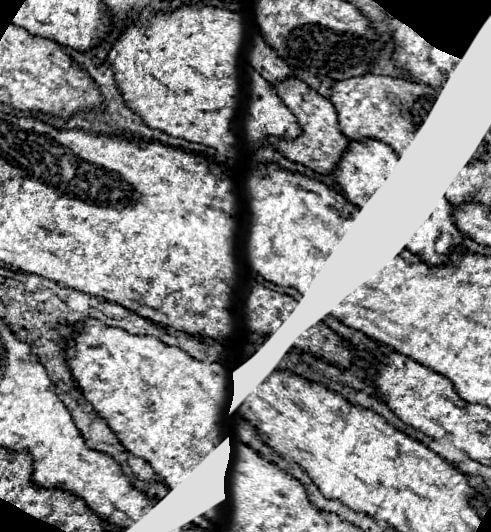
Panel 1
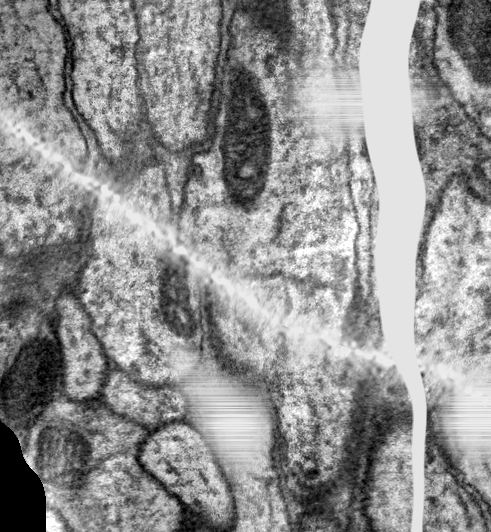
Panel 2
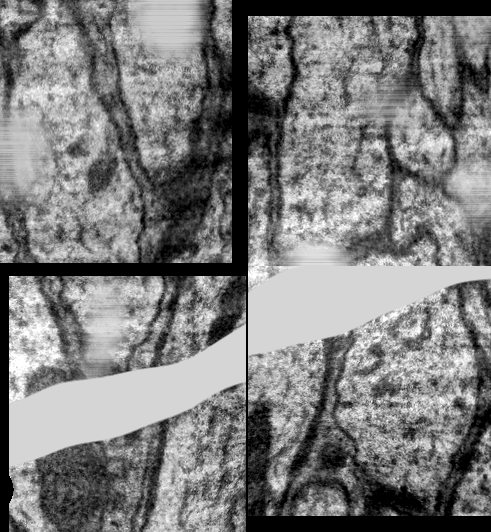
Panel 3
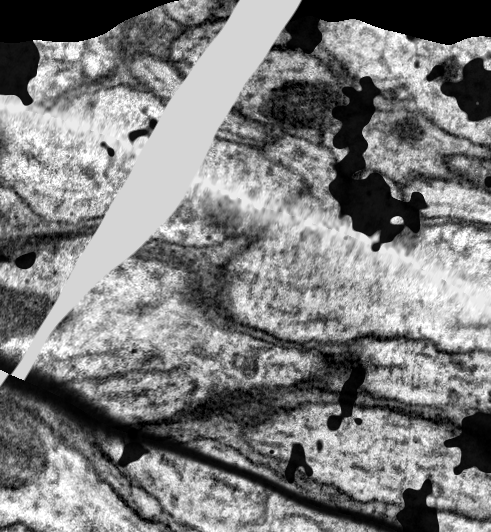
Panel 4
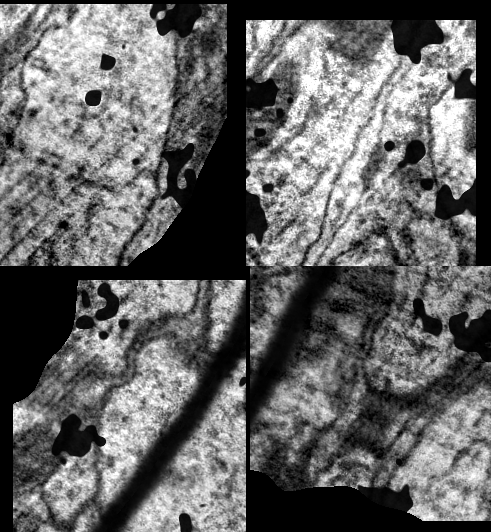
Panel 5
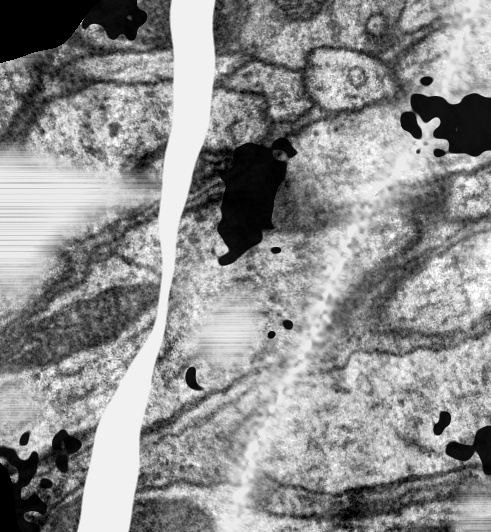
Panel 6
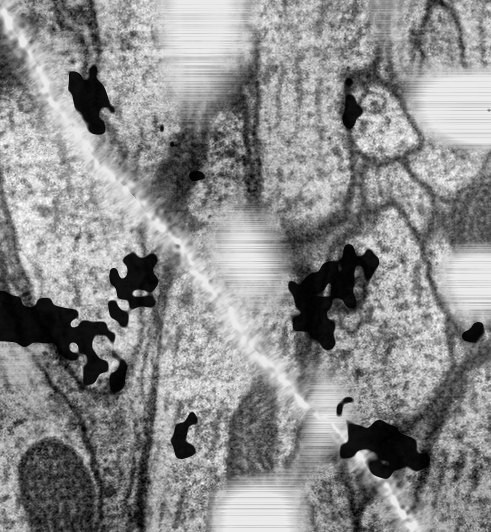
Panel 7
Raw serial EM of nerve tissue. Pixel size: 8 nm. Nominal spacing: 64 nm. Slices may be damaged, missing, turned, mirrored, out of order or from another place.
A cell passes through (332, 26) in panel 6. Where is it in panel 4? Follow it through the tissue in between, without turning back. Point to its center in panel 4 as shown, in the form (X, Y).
(401, 144)

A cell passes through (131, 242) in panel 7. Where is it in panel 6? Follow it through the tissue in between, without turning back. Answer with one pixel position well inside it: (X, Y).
(380, 418)

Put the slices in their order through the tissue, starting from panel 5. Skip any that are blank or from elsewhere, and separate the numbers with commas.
5, 2, 6, 7, 1, 4, 3

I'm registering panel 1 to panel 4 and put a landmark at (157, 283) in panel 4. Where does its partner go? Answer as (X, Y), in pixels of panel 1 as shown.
(200, 187)

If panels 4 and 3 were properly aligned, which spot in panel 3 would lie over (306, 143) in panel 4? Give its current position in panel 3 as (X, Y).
(466, 224)

